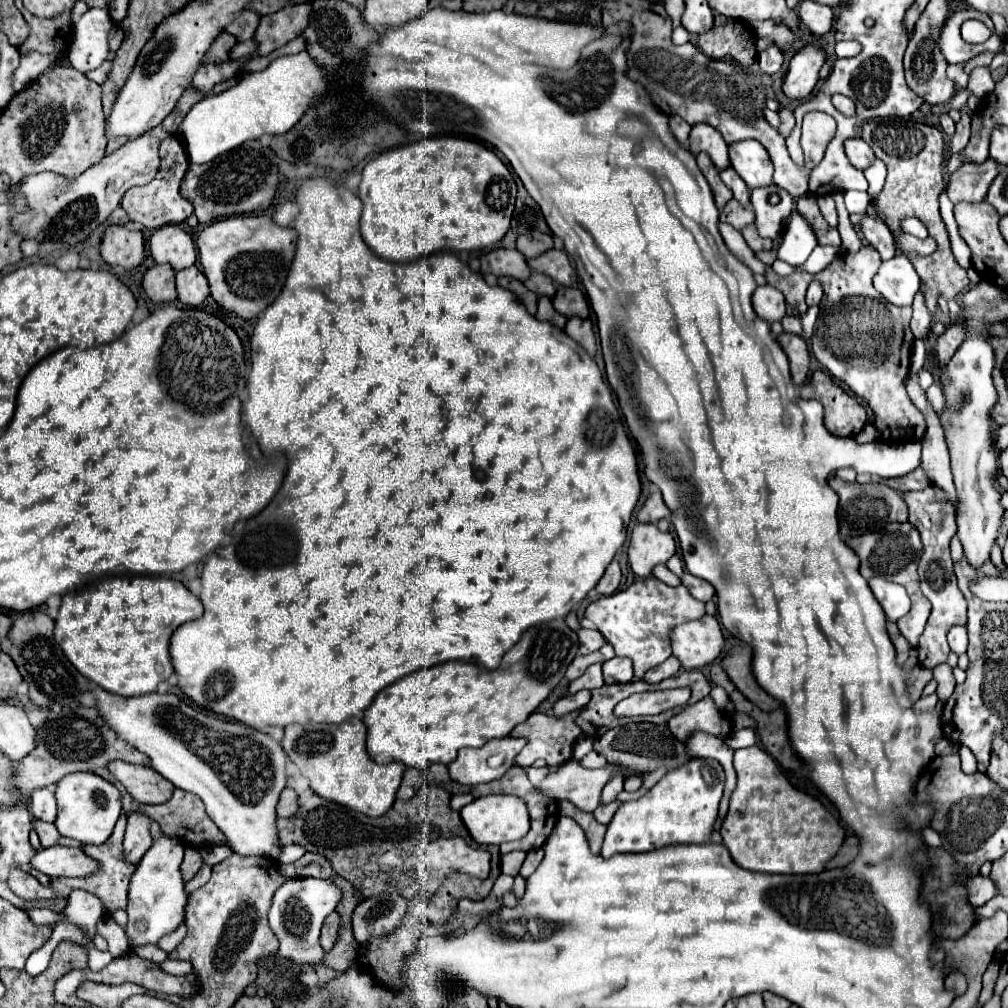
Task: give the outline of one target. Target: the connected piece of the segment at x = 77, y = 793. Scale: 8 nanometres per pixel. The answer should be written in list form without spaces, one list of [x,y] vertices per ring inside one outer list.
[[[73,773],[65,775],[65,779],[57,783],[55,797],[57,797],[55,825],[63,837],[77,839],[83,845],[99,845],[109,839],[121,815],[121,793],[113,783],[91,773]]]

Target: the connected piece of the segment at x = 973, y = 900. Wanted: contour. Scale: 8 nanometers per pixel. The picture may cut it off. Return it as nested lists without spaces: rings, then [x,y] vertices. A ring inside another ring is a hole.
[[[975,875],[973,879],[967,879],[969,883],[965,883],[967,887],[967,899],[973,907],[977,905],[983,905],[987,903],[991,897],[997,895],[997,887],[993,885],[993,881],[989,877],[981,877],[981,875]]]

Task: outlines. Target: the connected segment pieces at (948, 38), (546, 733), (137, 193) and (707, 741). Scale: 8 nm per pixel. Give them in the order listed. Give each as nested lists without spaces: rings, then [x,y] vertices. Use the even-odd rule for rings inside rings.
[[[965,7],[965,9],[957,9],[953,11],[947,19],[945,19],[945,25],[939,33],[939,39],[937,39],[937,45],[943,53],[943,57],[947,59],[947,63],[965,63],[969,59],[973,59],[975,55],[983,53],[983,51],[1003,51],[1003,41],[995,35],[995,31],[991,33],[991,37],[981,43],[981,45],[971,45],[971,43],[965,43],[961,39],[961,23],[967,21],[967,19],[979,19],[983,21],[991,31],[993,31],[993,21],[989,19],[987,13],[981,13],[973,7]]]
[[[533,713],[525,723],[517,725],[511,735],[529,741],[517,755],[517,765],[531,767],[535,759],[545,759],[547,765],[569,761],[573,743],[581,735],[575,717],[577,715],[549,717],[545,713]]]
[[[169,135],[159,147],[159,155],[161,155],[161,167],[157,177],[143,187],[131,187],[121,199],[121,207],[127,211],[129,219],[149,229],[159,229],[163,225],[179,225],[193,215],[193,205],[179,193],[179,185],[189,167],[189,159],[181,141],[175,135]]]
[[[693,733],[687,741],[687,751],[691,757],[711,757],[717,759],[726,776],[724,793],[725,801],[731,797],[731,791],[737,785],[737,775],[733,766],[734,750],[725,745],[721,737],[713,737],[707,733]]]

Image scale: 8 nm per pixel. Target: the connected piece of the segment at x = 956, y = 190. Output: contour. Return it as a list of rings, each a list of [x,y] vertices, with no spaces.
[[[989,159],[977,167],[963,165],[951,177],[947,185],[947,195],[953,203],[979,203],[985,199],[989,185],[997,177],[999,163]]]

